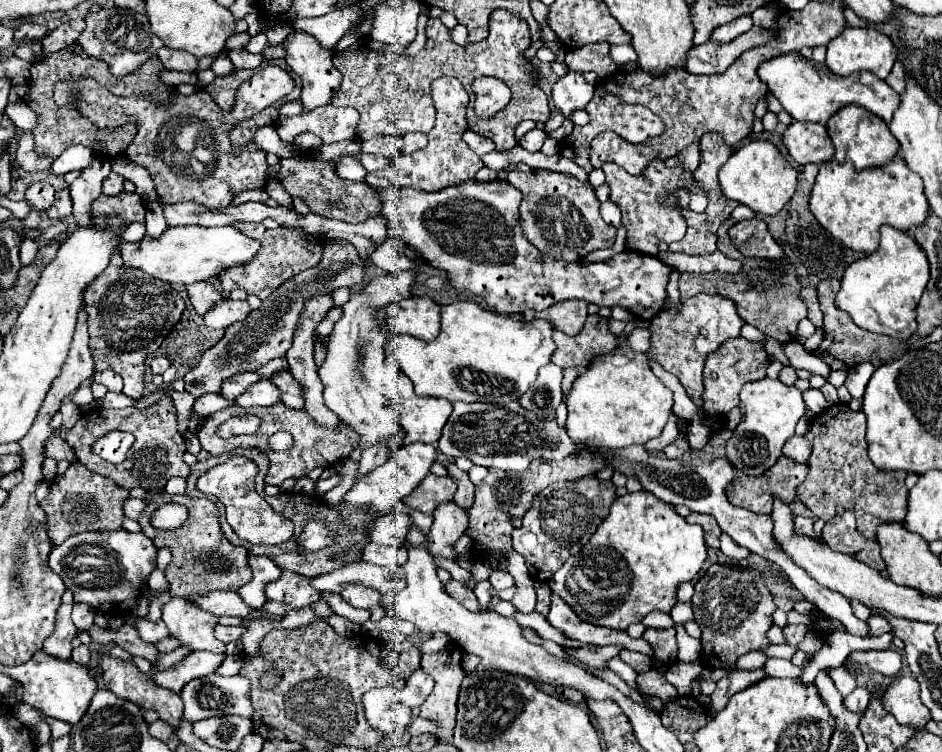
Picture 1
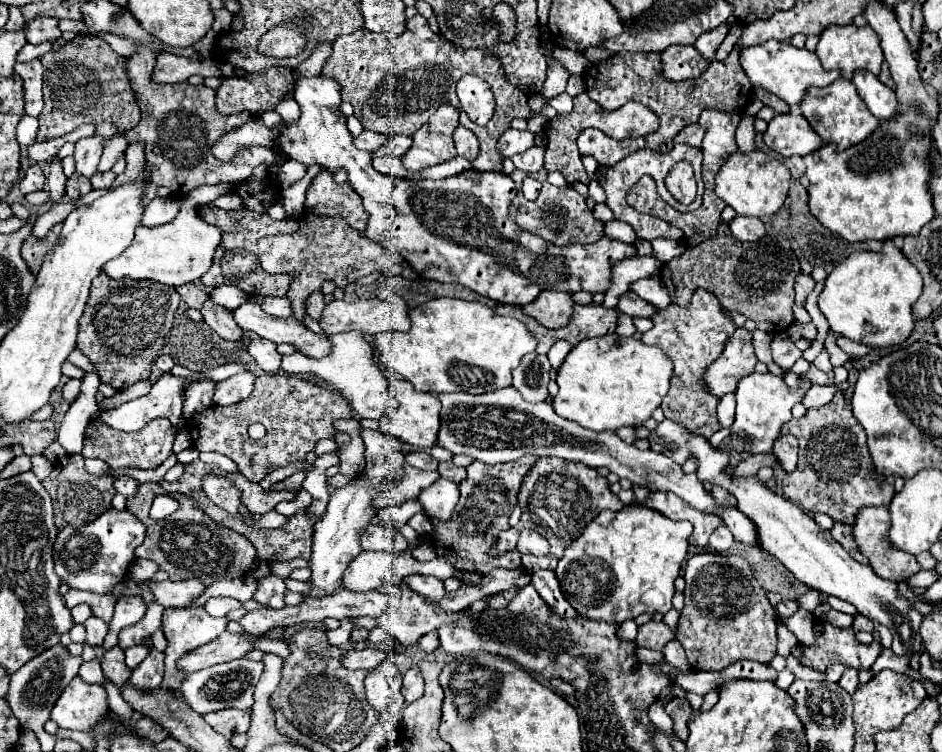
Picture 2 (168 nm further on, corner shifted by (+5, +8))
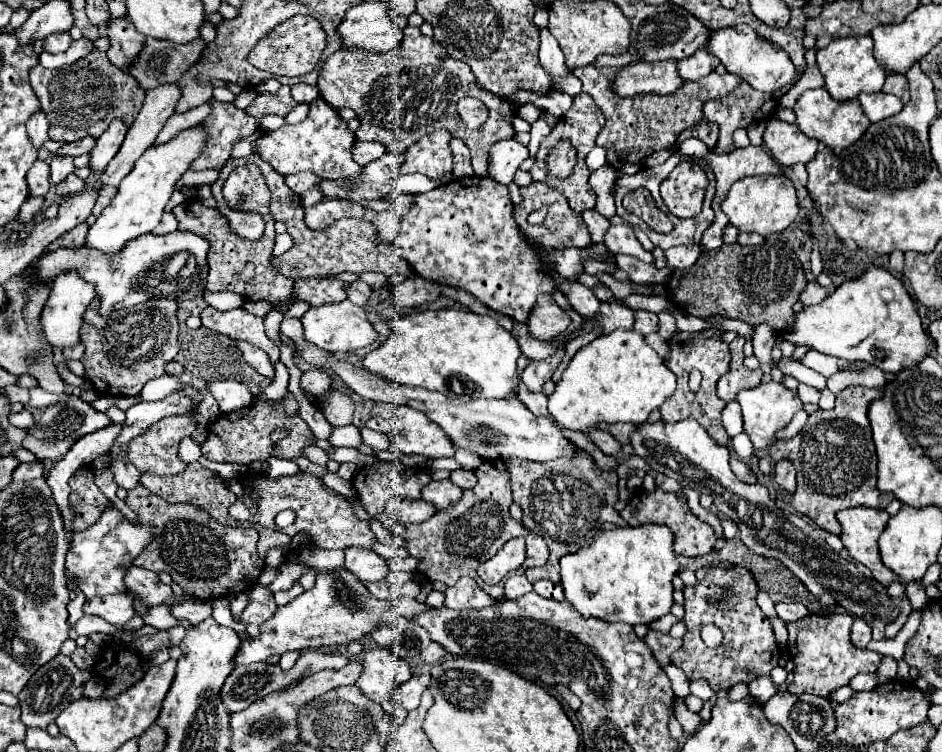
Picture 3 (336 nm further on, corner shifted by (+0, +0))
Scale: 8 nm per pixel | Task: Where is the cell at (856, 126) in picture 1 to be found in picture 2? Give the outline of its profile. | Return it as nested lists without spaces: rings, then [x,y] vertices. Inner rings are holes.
[[[836,80],[826,88],[812,86],[804,94],[804,98],[800,102],[800,110],[802,110],[804,118],[810,122],[810,126],[816,130],[816,134],[822,138],[822,142],[826,142],[826,144],[834,142],[838,146],[838,150],[846,150],[848,146],[862,142],[878,126],[878,118],[870,114],[870,110],[866,108],[864,100],[860,98],[860,94],[856,92],[856,88],[850,80]]]

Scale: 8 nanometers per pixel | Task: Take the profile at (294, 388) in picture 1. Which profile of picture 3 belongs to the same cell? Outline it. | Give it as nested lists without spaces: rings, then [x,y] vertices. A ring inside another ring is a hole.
[[[205,308],[201,312],[201,322],[209,330],[215,330],[229,338],[245,340],[245,342],[265,350],[273,364],[279,360],[279,348],[267,338],[267,334],[263,330],[263,318],[249,314],[245,308],[235,308],[235,310],[227,310],[227,312],[219,312],[215,308]]]

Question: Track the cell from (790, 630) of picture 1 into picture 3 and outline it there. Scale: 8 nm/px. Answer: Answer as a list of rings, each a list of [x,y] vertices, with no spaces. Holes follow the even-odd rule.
[[[779,602],[775,606],[775,610],[777,610],[779,618],[783,618],[785,622],[797,622],[797,620],[805,618],[809,612],[803,604],[797,604],[797,602]]]

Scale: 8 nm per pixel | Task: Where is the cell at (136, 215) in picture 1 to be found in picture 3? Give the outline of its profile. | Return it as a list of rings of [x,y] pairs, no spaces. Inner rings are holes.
[[[69,174],[59,186],[57,186],[57,192],[61,196],[73,196],[73,194],[81,194],[85,190],[85,182],[81,178],[77,178],[75,174]]]

